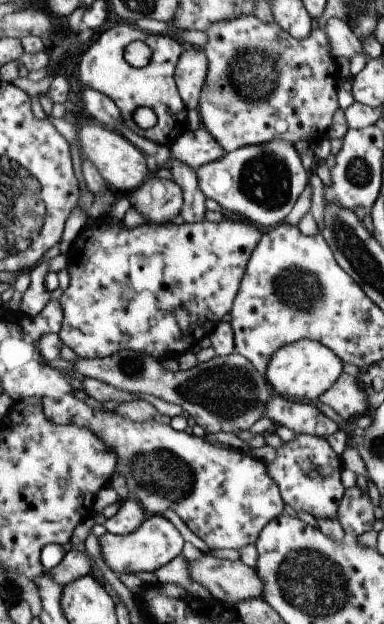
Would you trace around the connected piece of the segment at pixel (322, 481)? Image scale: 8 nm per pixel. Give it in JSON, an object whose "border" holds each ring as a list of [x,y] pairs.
{"border":[[[295,434],[296,439],[275,449],[275,458],[266,466],[268,475],[278,486],[283,503],[295,511],[306,511],[316,520],[336,520],[339,501],[345,490],[340,484],[342,465],[325,438]]]}

